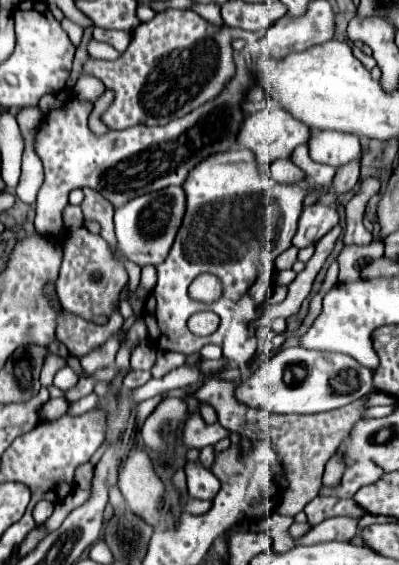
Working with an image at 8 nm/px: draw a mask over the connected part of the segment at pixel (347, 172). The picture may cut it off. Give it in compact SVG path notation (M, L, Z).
M360 159L350 161L350 163L342 165L342 167L338 167L332 187L336 187L336 195L342 195L342 193L354 189L358 179L360 179Z

